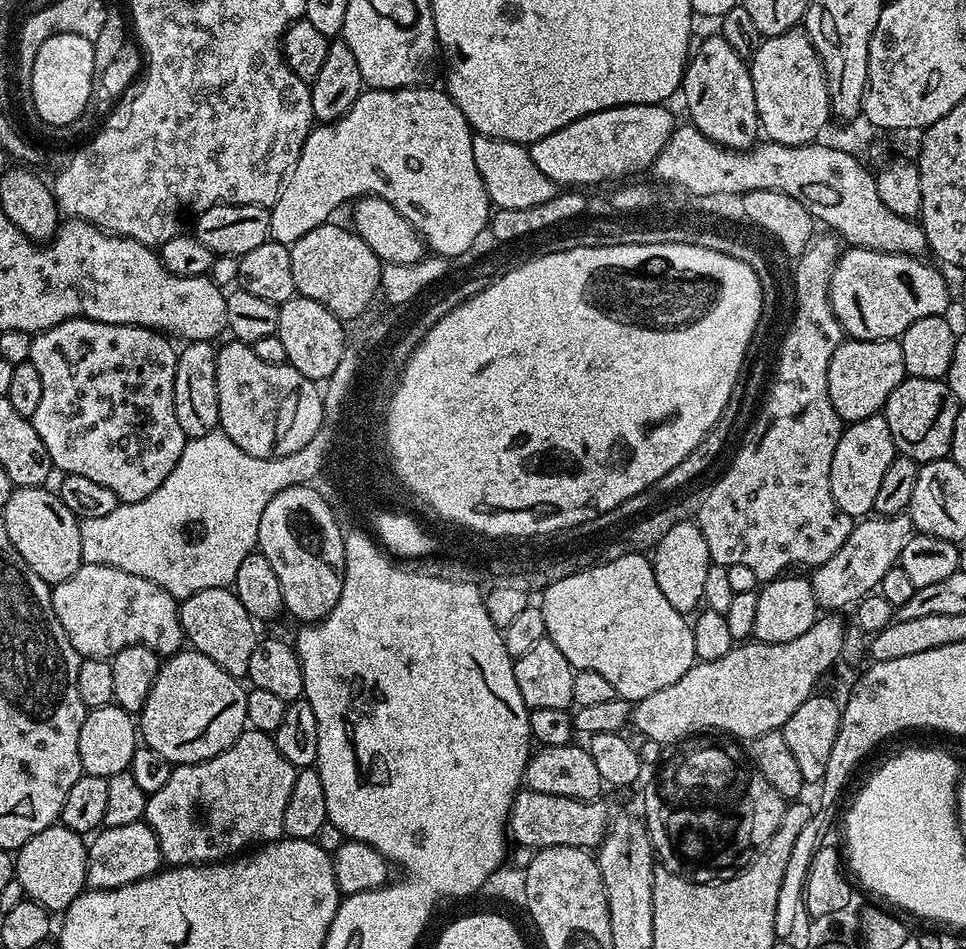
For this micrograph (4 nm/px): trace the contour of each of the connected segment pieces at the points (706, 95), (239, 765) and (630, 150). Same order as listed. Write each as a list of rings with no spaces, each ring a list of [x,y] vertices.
[[[713,34],[697,48],[695,45],[684,69],[683,96],[684,104],[688,107],[687,119],[715,144],[722,148],[743,150],[757,143],[762,129],[758,106],[754,102],[752,74],[745,57],[730,50],[730,42],[726,42],[723,36]]]
[[[255,730],[241,732],[226,751],[214,758],[173,767],[166,786],[149,795],[143,819],[158,838],[163,863],[215,864],[253,846],[281,839],[282,818],[297,771],[282,758],[269,733]]]
[[[623,104],[586,114],[570,126],[546,134],[546,138],[538,138],[528,153],[534,158],[534,166],[558,186],[604,184],[643,168],[651,169],[677,126],[678,120],[664,104]]]

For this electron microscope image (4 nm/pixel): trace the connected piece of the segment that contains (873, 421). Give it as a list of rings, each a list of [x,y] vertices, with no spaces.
[[[882,414],[851,421],[841,431],[838,450],[834,450],[834,462],[830,462],[830,490],[834,494],[834,502],[838,502],[838,506],[845,514],[853,518],[864,518],[873,511],[874,498],[878,498],[882,477],[886,475],[886,470],[890,470],[890,462],[897,454],[890,426],[886,426],[886,418]]]

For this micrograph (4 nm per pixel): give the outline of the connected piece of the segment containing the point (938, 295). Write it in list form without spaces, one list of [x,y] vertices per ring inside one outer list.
[[[849,247],[841,251],[832,268],[828,301],[840,327],[853,340],[894,340],[918,318],[944,316],[948,308],[948,284],[939,272],[923,264],[920,256],[875,252]]]

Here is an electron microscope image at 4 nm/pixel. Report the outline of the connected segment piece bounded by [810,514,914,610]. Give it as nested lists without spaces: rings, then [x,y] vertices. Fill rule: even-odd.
[[[907,514],[895,516],[869,515],[853,527],[850,538],[825,564],[817,564],[810,579],[817,605],[824,610],[840,610],[855,605],[877,591],[890,570],[899,561],[908,539],[914,534],[912,518]]]

